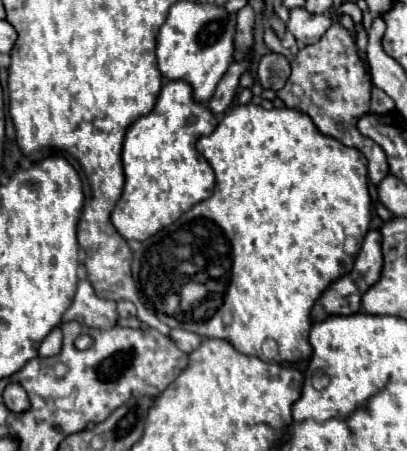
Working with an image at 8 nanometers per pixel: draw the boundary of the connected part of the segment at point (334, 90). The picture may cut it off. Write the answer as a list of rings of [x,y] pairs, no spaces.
[[[339,17],[333,21],[317,45],[307,45],[295,55],[291,61],[291,77],[287,79],[285,87],[277,91],[277,97],[287,107],[307,113],[323,135],[359,149],[369,161],[369,179],[375,185],[385,179],[389,173],[389,163],[383,149],[375,141],[363,137],[355,125],[355,121],[369,111],[371,77],[365,73],[365,67],[357,57],[353,35],[339,23]]]

